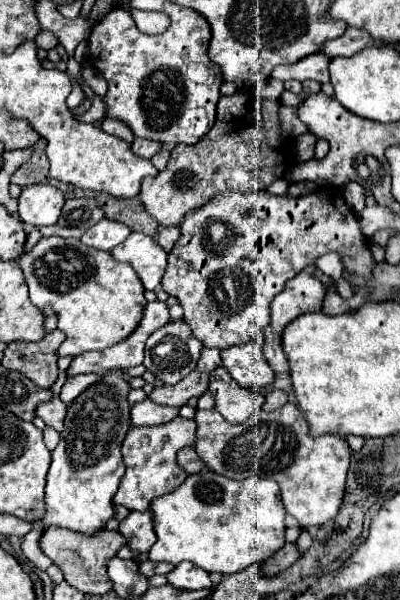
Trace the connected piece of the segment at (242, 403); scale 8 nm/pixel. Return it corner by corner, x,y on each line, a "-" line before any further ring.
219,367
211,373
209,391
215,395
215,409
229,421
229,423
243,423
253,413
257,413
263,403
265,395
253,389
239,387
233,377
227,373
227,369

